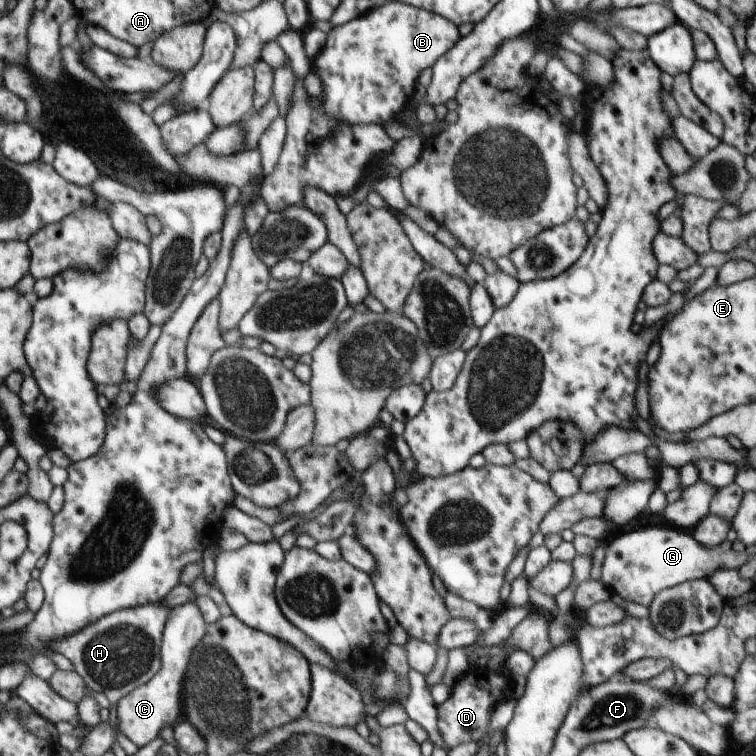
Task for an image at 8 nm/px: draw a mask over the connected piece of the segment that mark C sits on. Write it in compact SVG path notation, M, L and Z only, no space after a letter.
M184 603L174 607L168 615L166 628L163 632L161 654L162 671L140 688L132 690L126 697L116 703L117 709L113 717L118 728L139 749L150 744L160 734L165 726L176 722L184 713L182 702L182 682L188 668L192 651L207 631L207 624L200 612L199 606L194 603Z

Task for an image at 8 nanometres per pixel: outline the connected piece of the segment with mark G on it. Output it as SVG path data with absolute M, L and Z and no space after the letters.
M656 527L638 530L634 532L622 533L613 541L607 541L605 546L605 557L602 565L600 582L608 588L611 593L619 594L628 602L642 604L649 608L654 597L664 589L675 587L686 581L696 579L708 579L717 570L735 570L748 560L746 551L736 552L732 547L729 550L722 550L721 547L707 547L700 544L691 532L679 530L674 527Z

